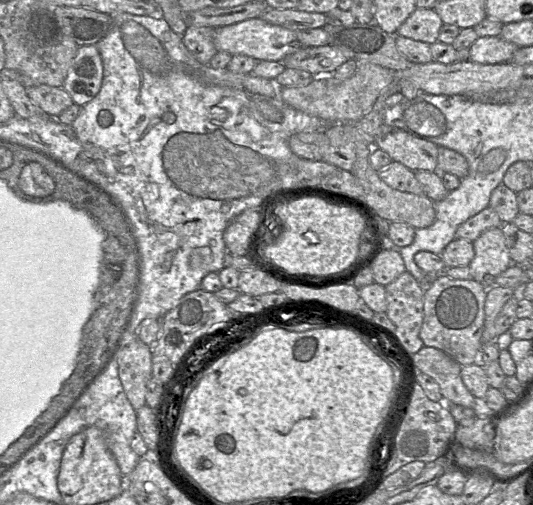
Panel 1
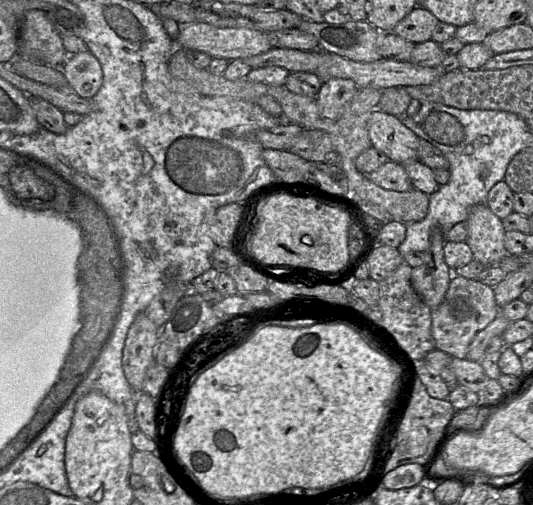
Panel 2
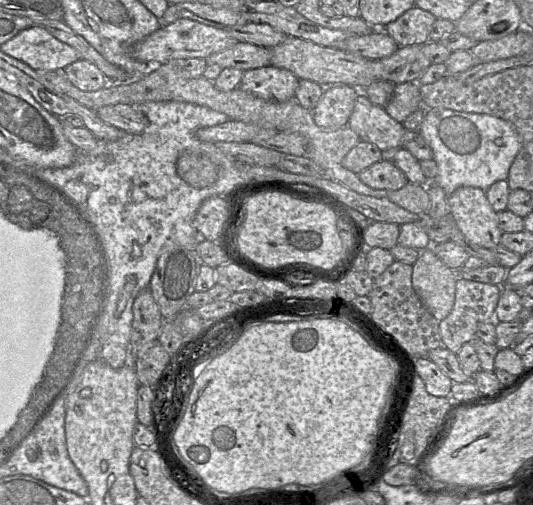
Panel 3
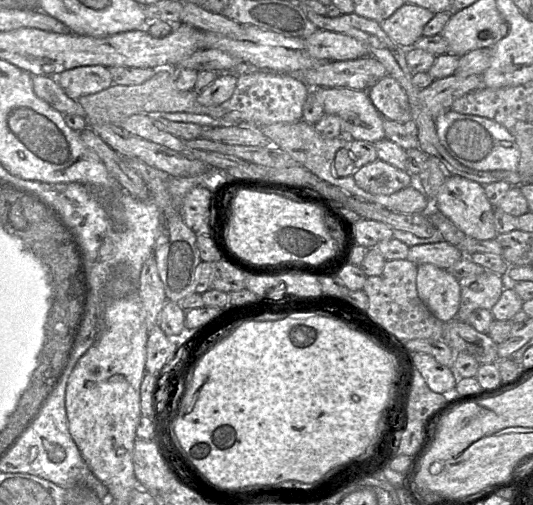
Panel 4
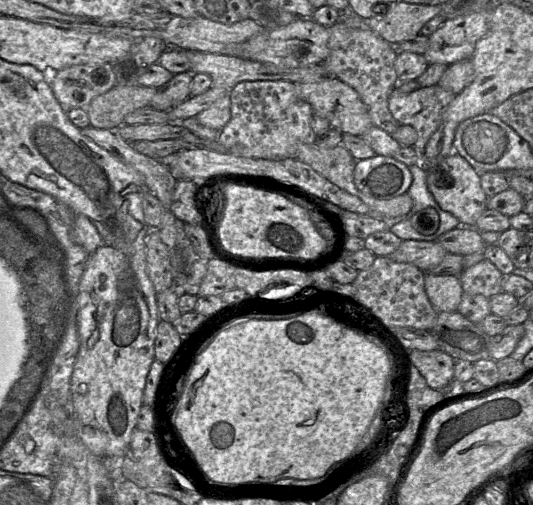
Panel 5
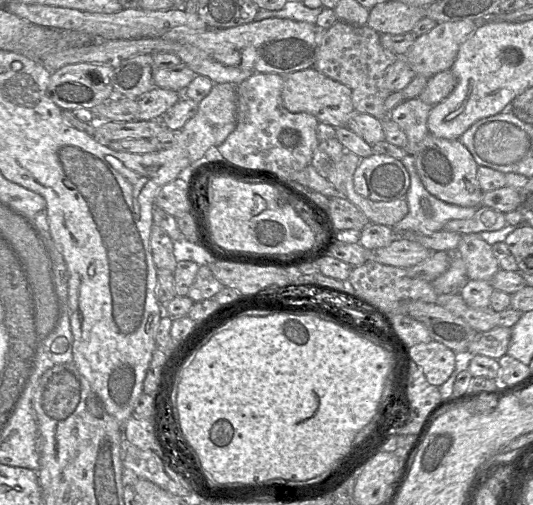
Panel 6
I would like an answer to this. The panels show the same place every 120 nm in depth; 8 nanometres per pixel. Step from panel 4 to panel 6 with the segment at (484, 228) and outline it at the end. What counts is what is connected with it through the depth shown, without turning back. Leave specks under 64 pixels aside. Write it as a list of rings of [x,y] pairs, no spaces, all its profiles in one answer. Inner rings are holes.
[[[428,134],[414,154],[417,173],[426,190],[439,200],[462,207],[479,207],[482,190],[478,182],[478,167],[470,151],[460,140],[447,140]]]

